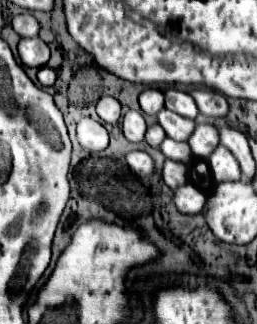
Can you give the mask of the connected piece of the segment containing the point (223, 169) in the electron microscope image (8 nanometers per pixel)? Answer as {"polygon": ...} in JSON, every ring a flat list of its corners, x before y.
{"polygon":[[217,146,217,150,209,156,209,166,213,170,215,182,237,182,241,180,241,170,235,156,225,148]]}

